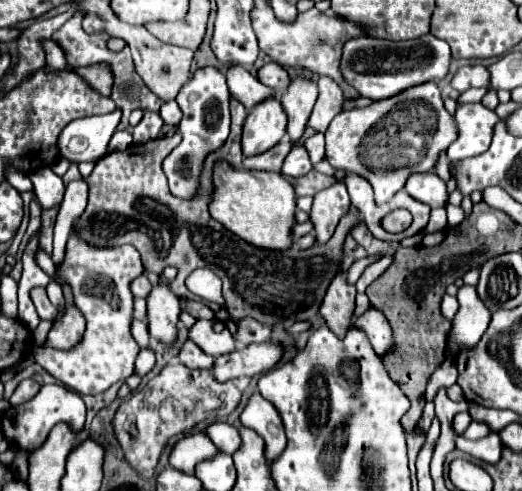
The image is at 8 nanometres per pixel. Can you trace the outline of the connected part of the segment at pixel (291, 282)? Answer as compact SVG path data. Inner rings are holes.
M179 133L143 145L131 145L125 151L113 151L101 157L95 163L93 173L87 177L89 203L85 213L75 221L77 235L97 247L129 243L141 253L143 265L149 265L149 271L153 273L161 273L167 265L177 267L179 273L171 285L173 293L181 299L191 299L191 293L185 287L187 275L199 267L209 267L223 281L225 305L233 321L239 321L241 317L257 317L257 321L275 325L317 317L325 289L341 269L341 245L359 219L357 209L351 207L337 225L335 235L325 245L315 243L309 249L289 247L283 251L257 249L229 233L209 215L207 171L201 173L197 197L185 201L169 193L161 161L177 147L177 141L181 141Z

